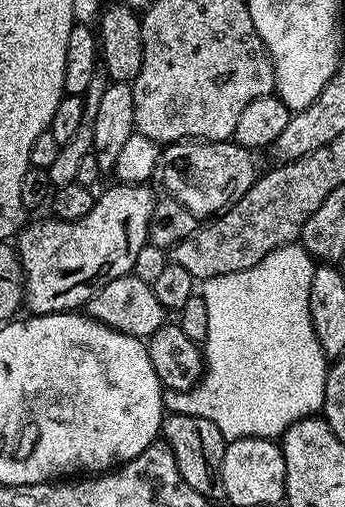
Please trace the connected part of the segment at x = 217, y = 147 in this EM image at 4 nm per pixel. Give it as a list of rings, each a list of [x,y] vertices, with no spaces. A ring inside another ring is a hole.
[[[188,140],[170,143],[162,151],[153,179],[157,201],[147,229],[150,245],[173,248],[208,220],[228,210],[255,183],[256,155],[233,140],[205,142]]]

